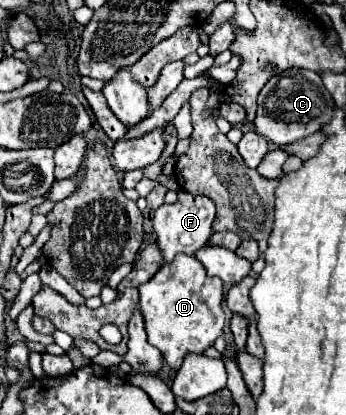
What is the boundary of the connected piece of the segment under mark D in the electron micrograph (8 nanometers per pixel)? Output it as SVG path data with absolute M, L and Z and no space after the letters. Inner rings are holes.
M178 255L140 287L140 311L146 321L148 343L162 351L172 369L178 369L188 353L204 353L222 335L226 317L220 305L222 281L208 277L194 255Z

